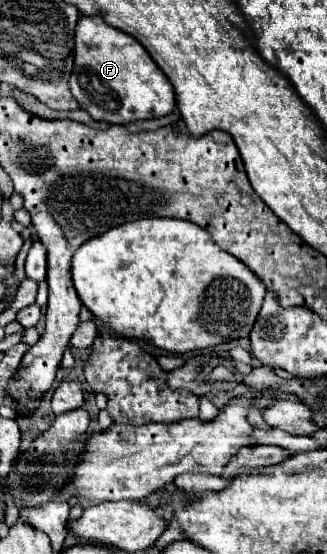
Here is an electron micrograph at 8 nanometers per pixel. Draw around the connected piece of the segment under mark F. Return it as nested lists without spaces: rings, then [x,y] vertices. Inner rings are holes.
[[[82,16],[78,20],[74,70],[68,82],[80,108],[94,120],[110,124],[162,118],[176,108],[174,88],[146,48],[134,36],[108,26],[100,16]]]

